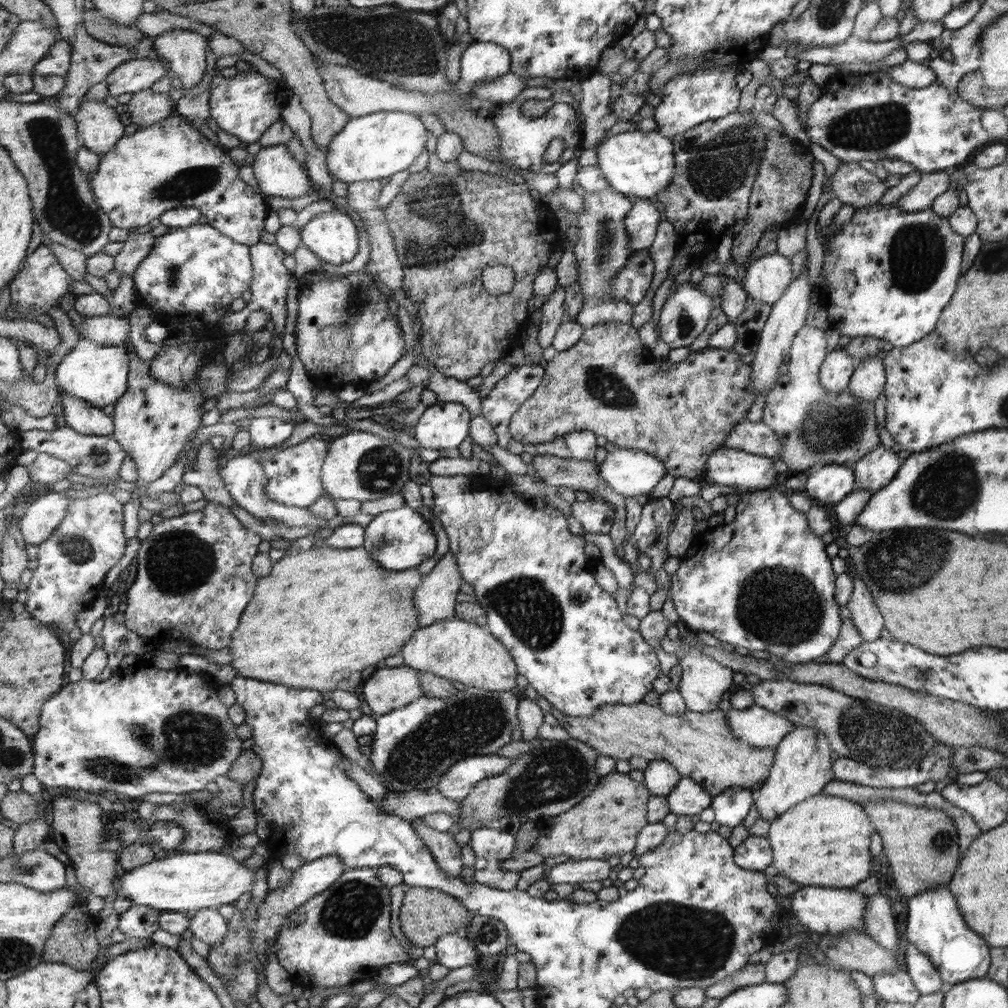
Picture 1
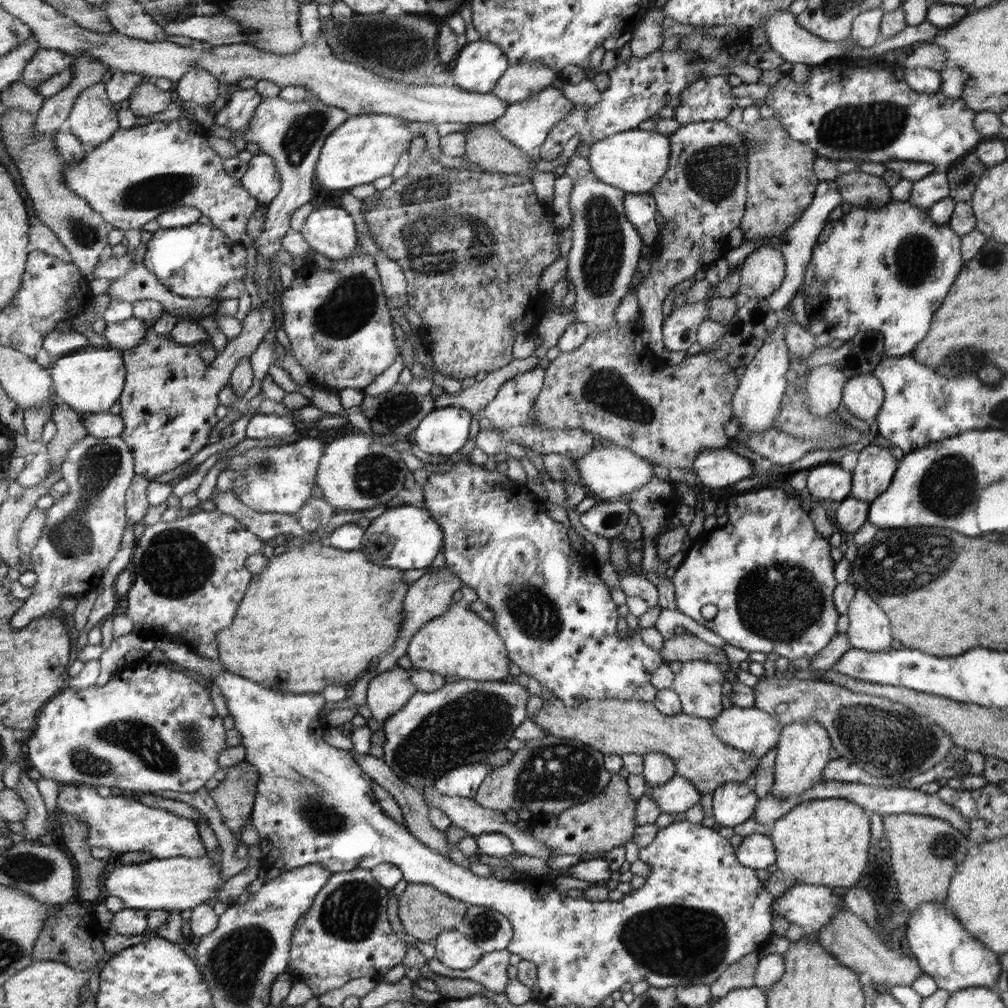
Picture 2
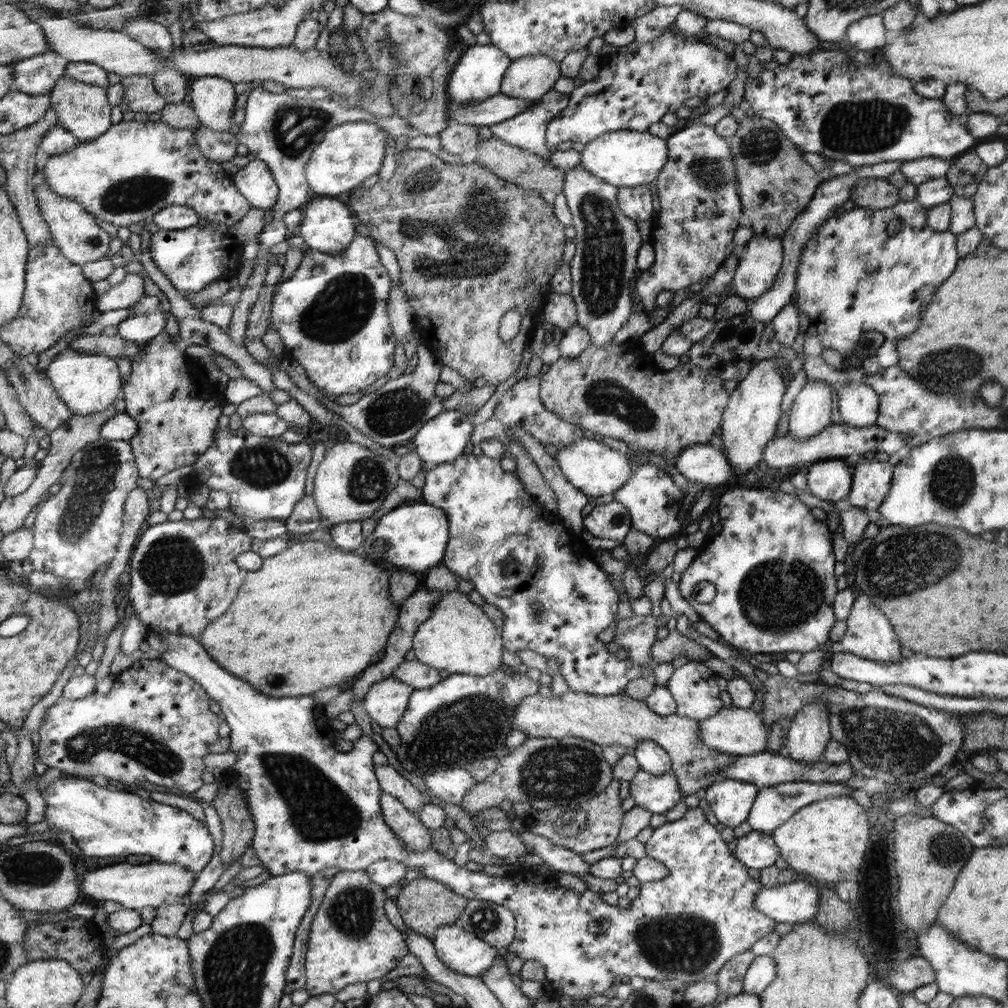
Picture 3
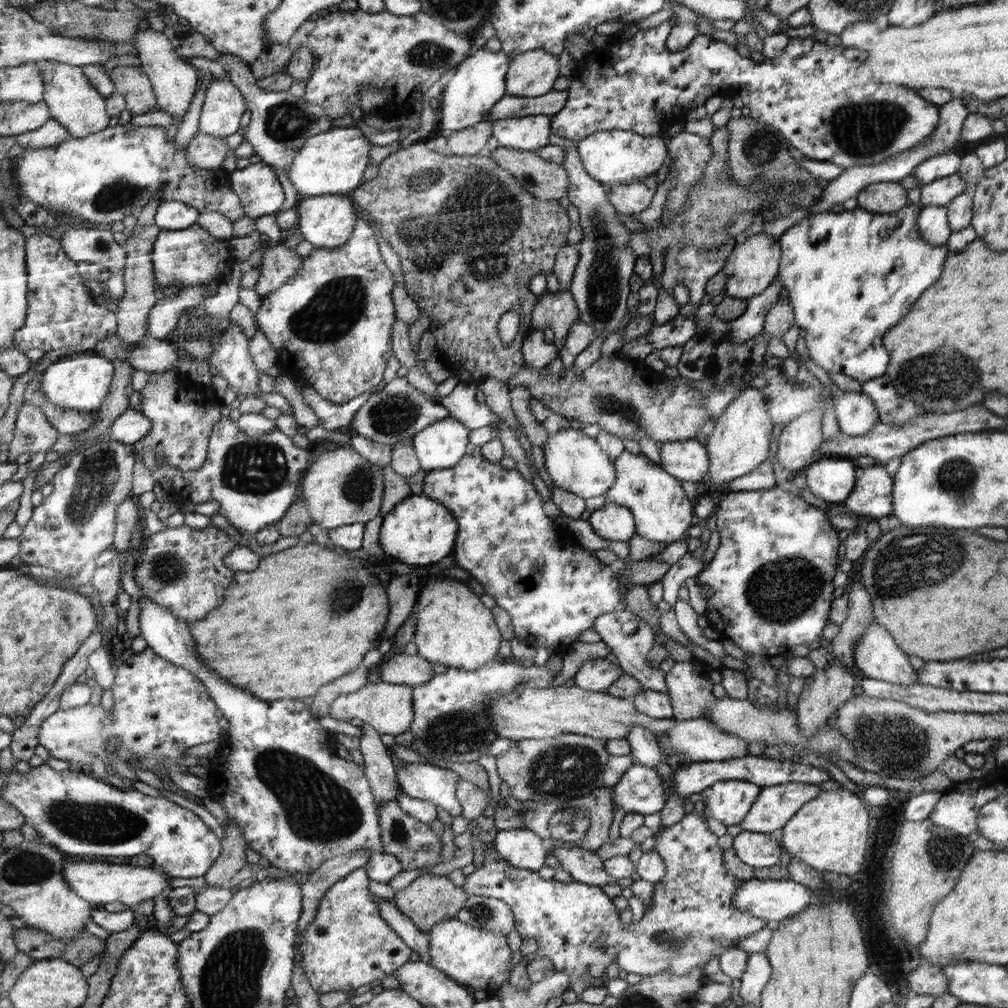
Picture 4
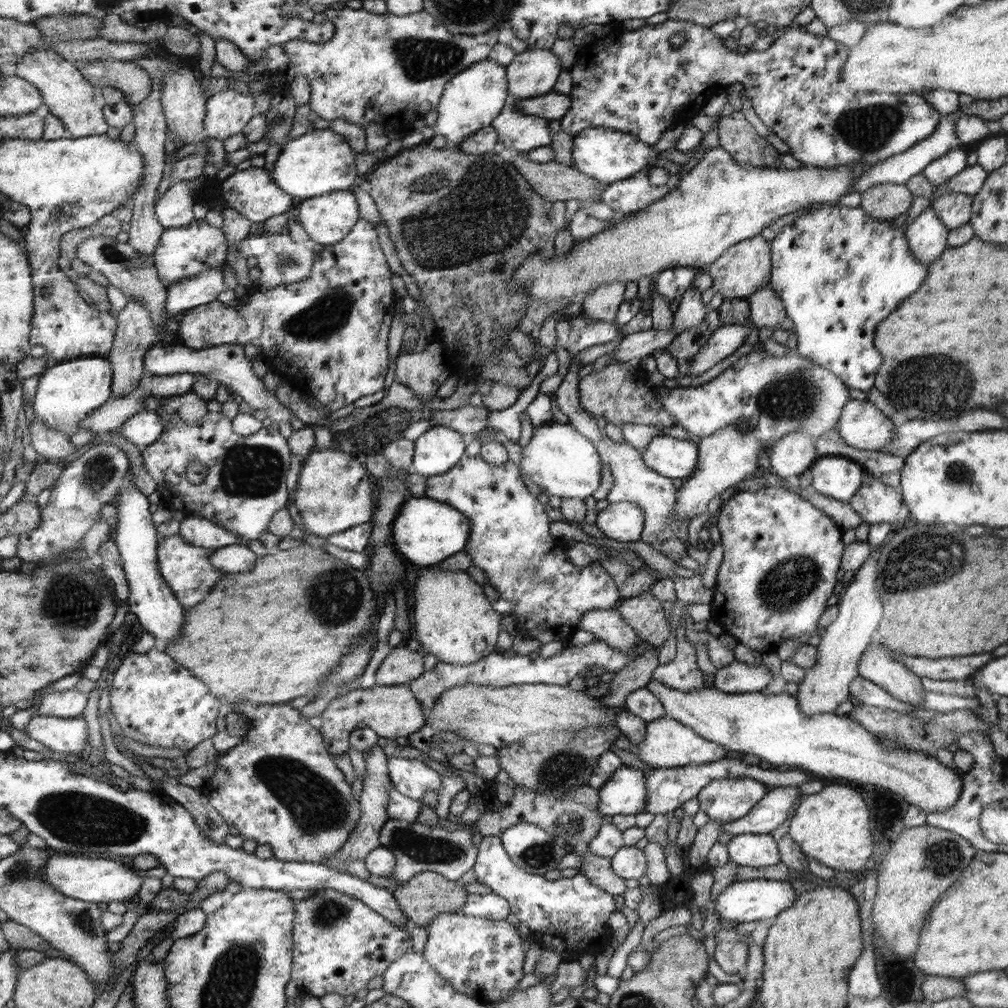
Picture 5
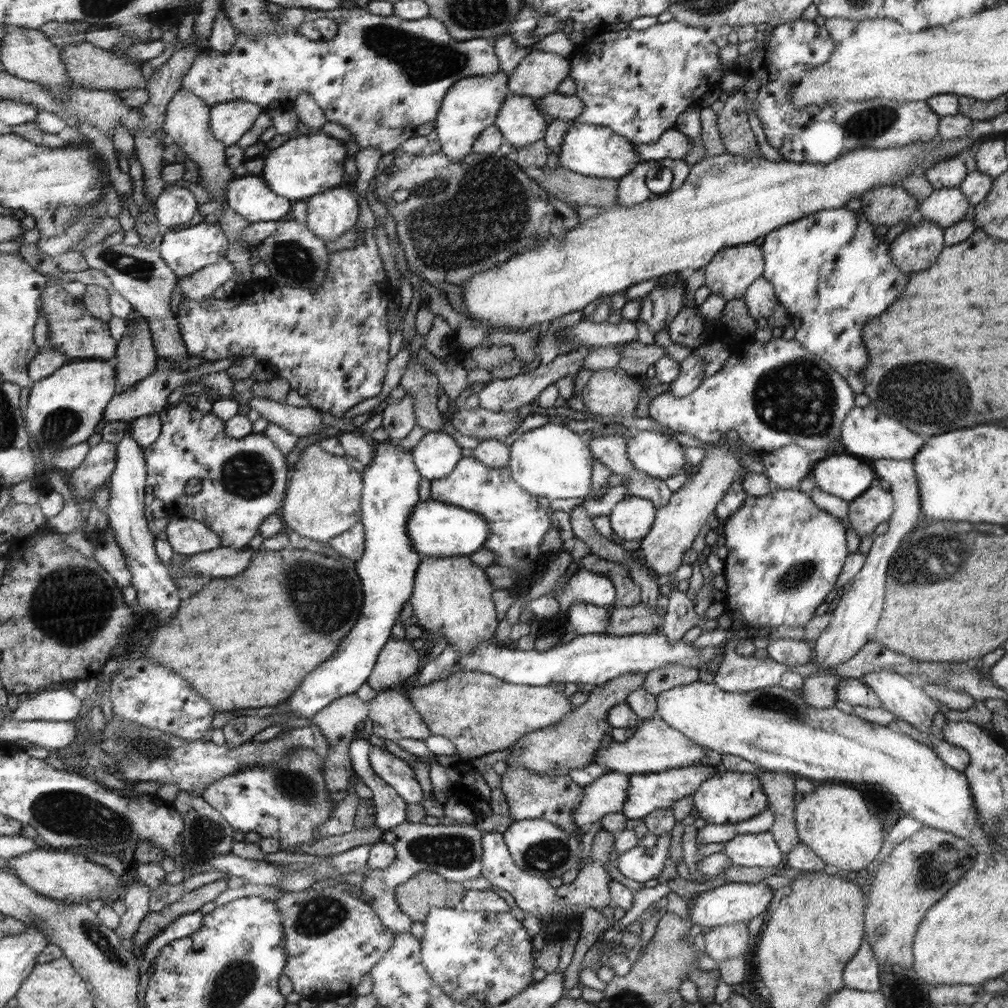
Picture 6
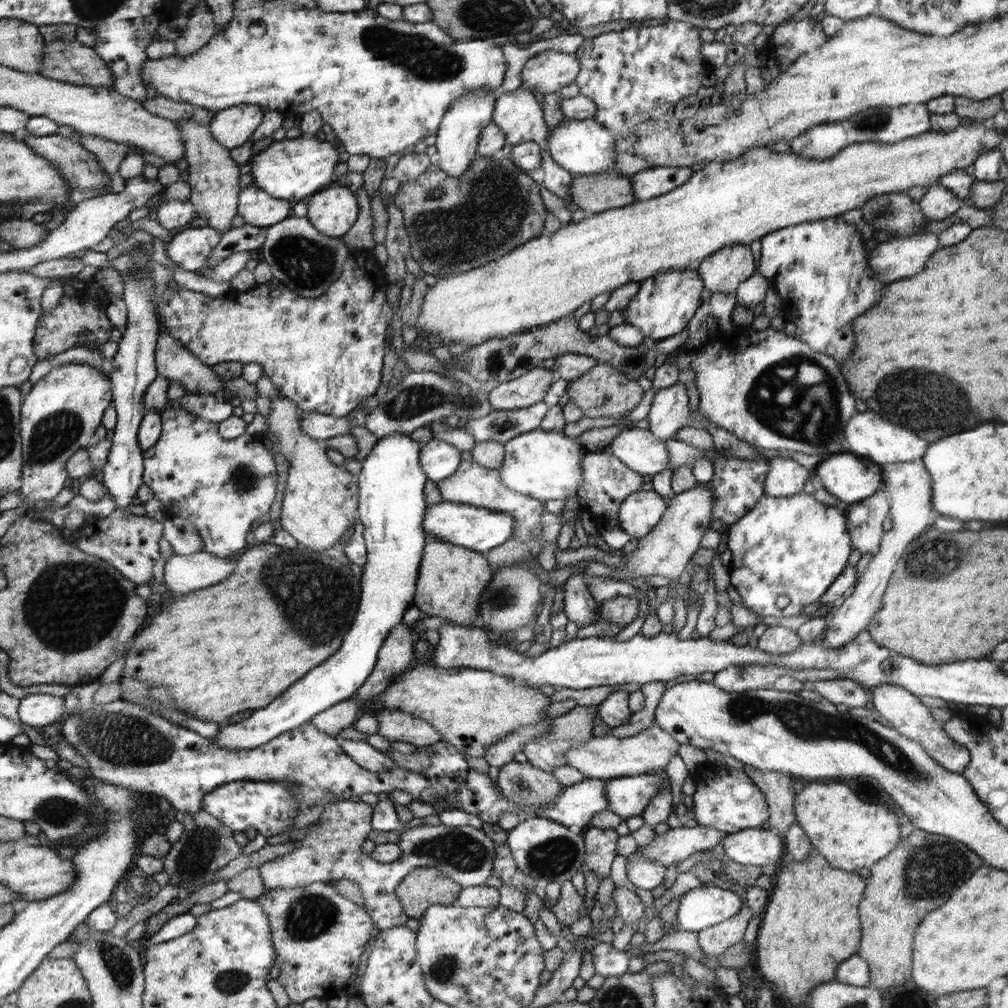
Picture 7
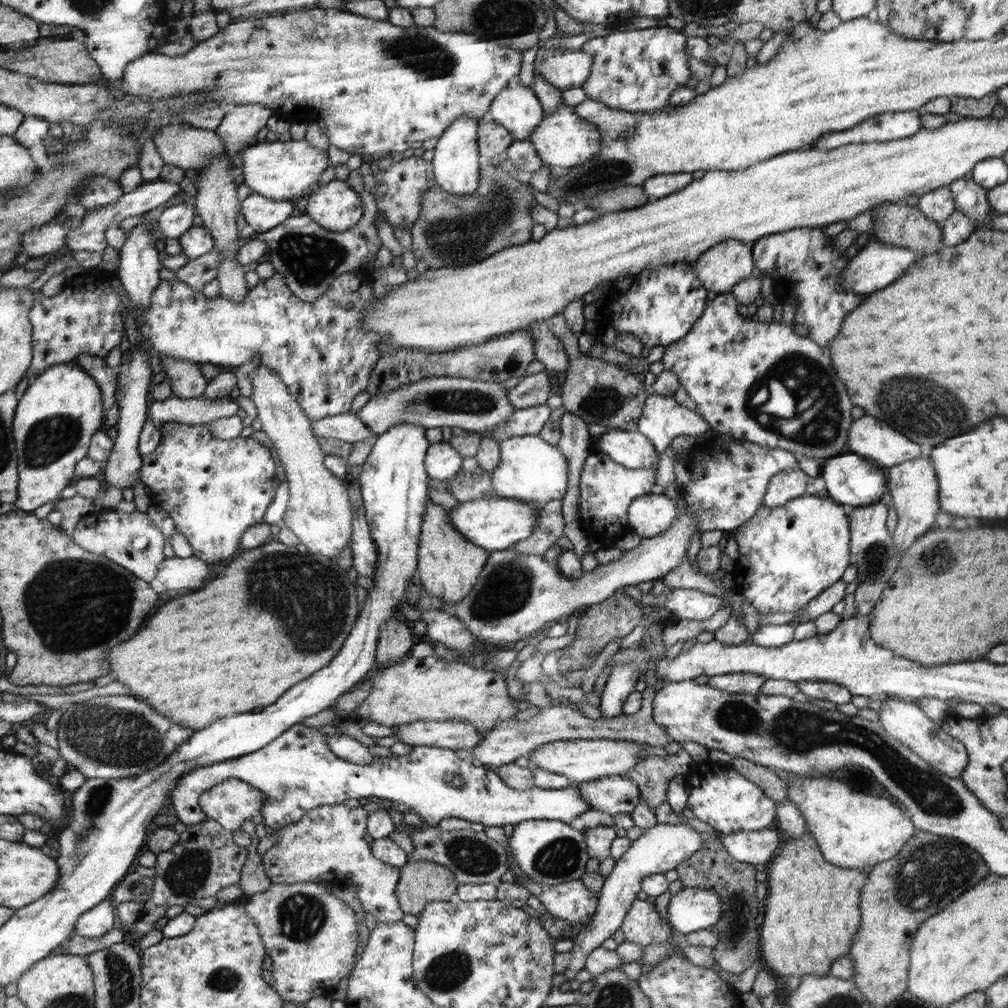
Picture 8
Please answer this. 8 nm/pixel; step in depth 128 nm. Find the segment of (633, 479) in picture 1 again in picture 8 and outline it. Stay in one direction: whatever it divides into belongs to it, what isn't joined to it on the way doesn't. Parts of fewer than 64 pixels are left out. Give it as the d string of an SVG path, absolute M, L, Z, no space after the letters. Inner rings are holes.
M511 436L499 443L501 449L500 464L492 472L493 486L500 496L504 499L518 499L521 501L535 501L540 504L550 502L551 500L562 499L569 490L569 480L571 478L571 469L569 460L564 456L557 446L551 446L540 436Z

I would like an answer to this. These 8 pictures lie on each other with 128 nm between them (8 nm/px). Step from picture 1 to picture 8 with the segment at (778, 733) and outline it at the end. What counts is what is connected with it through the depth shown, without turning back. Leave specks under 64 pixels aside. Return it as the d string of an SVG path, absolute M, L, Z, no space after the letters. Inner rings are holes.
M559 740L543 744L530 753L530 763L542 770L566 776L576 784L604 779L611 776L626 776L630 769L636 767L636 761L644 759L641 750L646 744L630 742L630 740Z

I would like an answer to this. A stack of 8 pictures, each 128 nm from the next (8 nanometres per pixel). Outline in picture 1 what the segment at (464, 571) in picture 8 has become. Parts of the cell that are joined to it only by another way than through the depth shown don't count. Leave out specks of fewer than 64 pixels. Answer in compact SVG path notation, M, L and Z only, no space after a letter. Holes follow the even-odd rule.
M456 615L421 627L401 650L404 657L403 665L416 669L420 674L429 673L445 680L460 682L466 687L482 688L492 692L505 692L516 686L517 664L509 650L502 645L502 641L499 641L486 626L462 620Z

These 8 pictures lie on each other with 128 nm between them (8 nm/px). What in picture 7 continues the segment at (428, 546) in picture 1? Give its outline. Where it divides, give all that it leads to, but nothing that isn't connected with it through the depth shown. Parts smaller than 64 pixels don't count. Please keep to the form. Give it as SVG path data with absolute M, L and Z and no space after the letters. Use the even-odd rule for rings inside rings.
M444 501L428 506L425 512L426 535L434 535L446 543L466 547L477 553L486 553L500 547L514 534L514 517L500 511L478 508L469 504Z

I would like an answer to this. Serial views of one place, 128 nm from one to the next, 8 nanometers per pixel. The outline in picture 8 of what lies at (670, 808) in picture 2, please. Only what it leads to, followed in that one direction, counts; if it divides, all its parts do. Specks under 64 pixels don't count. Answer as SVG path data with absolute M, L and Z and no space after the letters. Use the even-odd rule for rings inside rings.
M98 696L80 703L68 701L63 711L55 730L58 752L70 769L82 772L86 779L124 780L142 775L161 766L194 734L194 730L174 725L132 696ZM300 722L278 736L268 746L260 751L241 756L234 760L224 760L218 764L210 766L198 766L190 772L181 775L181 780L177 788L171 793L168 802L168 809L177 817L177 820L185 825L192 825L205 822L208 818L202 812L200 806L200 796L209 791L210 788L217 787L224 780L234 778L250 784L253 788L261 790L265 794L266 804L262 807L262 816L265 817L266 828L277 831L290 823L298 822L309 810L330 804L344 804L348 799L360 799L371 797L376 800L390 800L392 803L404 804L411 812L418 814L427 826L436 826L440 820L449 818L462 818L468 822L480 822L484 826L506 826L506 824L520 824L528 820L561 820L566 824L578 818L578 815L585 814L590 810L590 804L586 804L577 786L570 786L563 790L544 789L539 787L528 788L527 790L517 790L511 788L501 779L498 773L490 771L483 764L472 763L470 759L460 759L456 756L456 750L452 748L438 748L413 746L409 754L390 757L374 756L372 763L357 765L342 758L338 758L326 744L326 734L318 729L306 727ZM460 775L463 779L463 788L458 789L447 776Z

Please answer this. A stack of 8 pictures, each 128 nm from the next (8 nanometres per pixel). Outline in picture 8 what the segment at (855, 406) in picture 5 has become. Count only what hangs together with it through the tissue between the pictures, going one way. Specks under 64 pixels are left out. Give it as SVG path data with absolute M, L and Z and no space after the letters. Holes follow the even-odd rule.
M874 416L854 420L854 428L848 432L848 448L854 454L868 456L866 460L874 460L874 464L887 468L917 459L922 454L916 441L910 441L905 433L886 426Z

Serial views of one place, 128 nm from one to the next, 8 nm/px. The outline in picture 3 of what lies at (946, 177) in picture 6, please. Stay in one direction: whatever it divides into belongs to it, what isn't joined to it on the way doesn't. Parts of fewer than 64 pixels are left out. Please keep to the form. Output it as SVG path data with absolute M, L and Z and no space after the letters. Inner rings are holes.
M934 157L902 162L899 172L904 174L907 181L915 186L933 179L945 180L946 174L953 164L953 160L942 160Z

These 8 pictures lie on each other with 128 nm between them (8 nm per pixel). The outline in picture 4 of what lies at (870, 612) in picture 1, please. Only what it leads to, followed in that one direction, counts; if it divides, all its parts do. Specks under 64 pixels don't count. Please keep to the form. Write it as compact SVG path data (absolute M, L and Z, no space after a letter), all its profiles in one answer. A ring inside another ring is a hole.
M870 622L866 634L858 640L854 654L855 664L865 678L900 687L918 683L917 671L911 666L908 654L896 642L885 625Z

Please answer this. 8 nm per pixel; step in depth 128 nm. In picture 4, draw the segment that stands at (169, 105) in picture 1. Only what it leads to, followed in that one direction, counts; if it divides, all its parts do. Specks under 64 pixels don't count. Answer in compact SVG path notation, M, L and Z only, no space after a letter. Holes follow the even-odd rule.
M120 64L112 70L108 67L104 70L112 78L115 90L124 96L126 108L132 115L146 114L157 108L156 93L149 75L143 69Z

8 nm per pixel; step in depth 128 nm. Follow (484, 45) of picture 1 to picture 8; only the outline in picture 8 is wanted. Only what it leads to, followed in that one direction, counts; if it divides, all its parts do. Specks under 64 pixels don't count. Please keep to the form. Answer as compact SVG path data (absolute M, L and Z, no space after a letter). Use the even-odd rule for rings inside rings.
M460 116L450 124L445 134L438 138L434 147L434 157L431 160L433 180L446 193L452 193L455 196L472 195L481 186L481 168L478 162L480 128L481 120L476 120L472 116Z

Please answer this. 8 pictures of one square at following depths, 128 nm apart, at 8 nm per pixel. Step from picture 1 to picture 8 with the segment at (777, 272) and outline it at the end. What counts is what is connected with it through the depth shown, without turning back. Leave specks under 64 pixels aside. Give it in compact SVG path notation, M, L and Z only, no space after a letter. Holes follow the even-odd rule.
M724 240L694 262L693 269L701 283L718 294L733 290L736 284L752 274L750 246L738 240Z

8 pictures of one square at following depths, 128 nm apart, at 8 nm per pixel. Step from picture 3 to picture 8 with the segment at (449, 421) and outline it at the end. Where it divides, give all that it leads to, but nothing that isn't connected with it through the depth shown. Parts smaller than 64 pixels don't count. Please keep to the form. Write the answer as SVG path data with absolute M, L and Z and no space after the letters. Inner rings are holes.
M443 441L431 444L425 457L425 467L430 478L450 480L461 473L462 459L461 454L450 443Z

